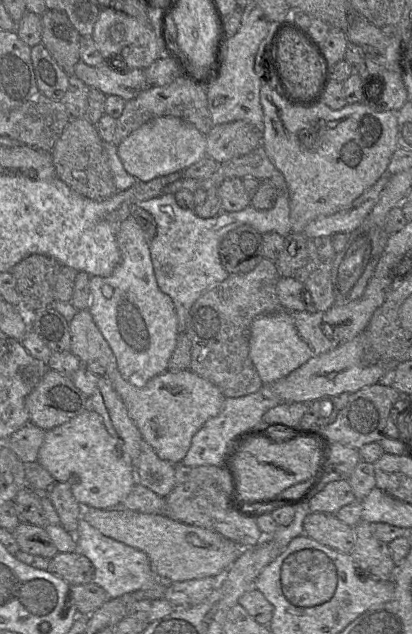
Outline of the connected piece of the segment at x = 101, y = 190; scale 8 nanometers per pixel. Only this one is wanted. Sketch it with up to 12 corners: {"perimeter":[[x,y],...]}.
{"perimeter":[[72,118],[51,150],[56,175],[103,201],[118,192],[96,125]]}

